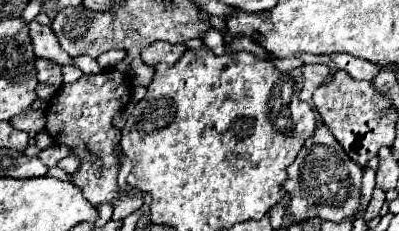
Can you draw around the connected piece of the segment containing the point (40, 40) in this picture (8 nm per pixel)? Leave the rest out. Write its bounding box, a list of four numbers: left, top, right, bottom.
[29,21,73,65]

